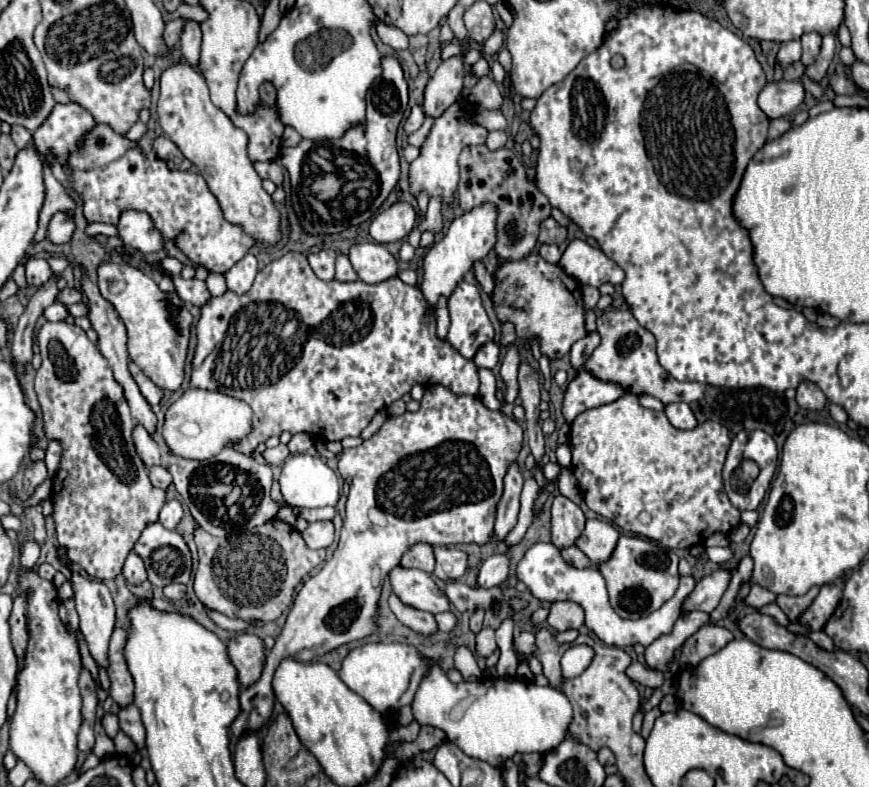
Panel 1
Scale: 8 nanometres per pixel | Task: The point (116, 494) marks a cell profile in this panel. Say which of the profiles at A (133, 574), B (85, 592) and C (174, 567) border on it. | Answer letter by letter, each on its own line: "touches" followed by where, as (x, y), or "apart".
A: touches (125, 560)
B: touches (68, 556)
C: touches (141, 532)

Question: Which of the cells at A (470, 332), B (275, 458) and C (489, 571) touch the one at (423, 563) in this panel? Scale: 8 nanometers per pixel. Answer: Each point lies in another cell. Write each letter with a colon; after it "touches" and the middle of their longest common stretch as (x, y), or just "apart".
A: apart
B: apart
C: apart

